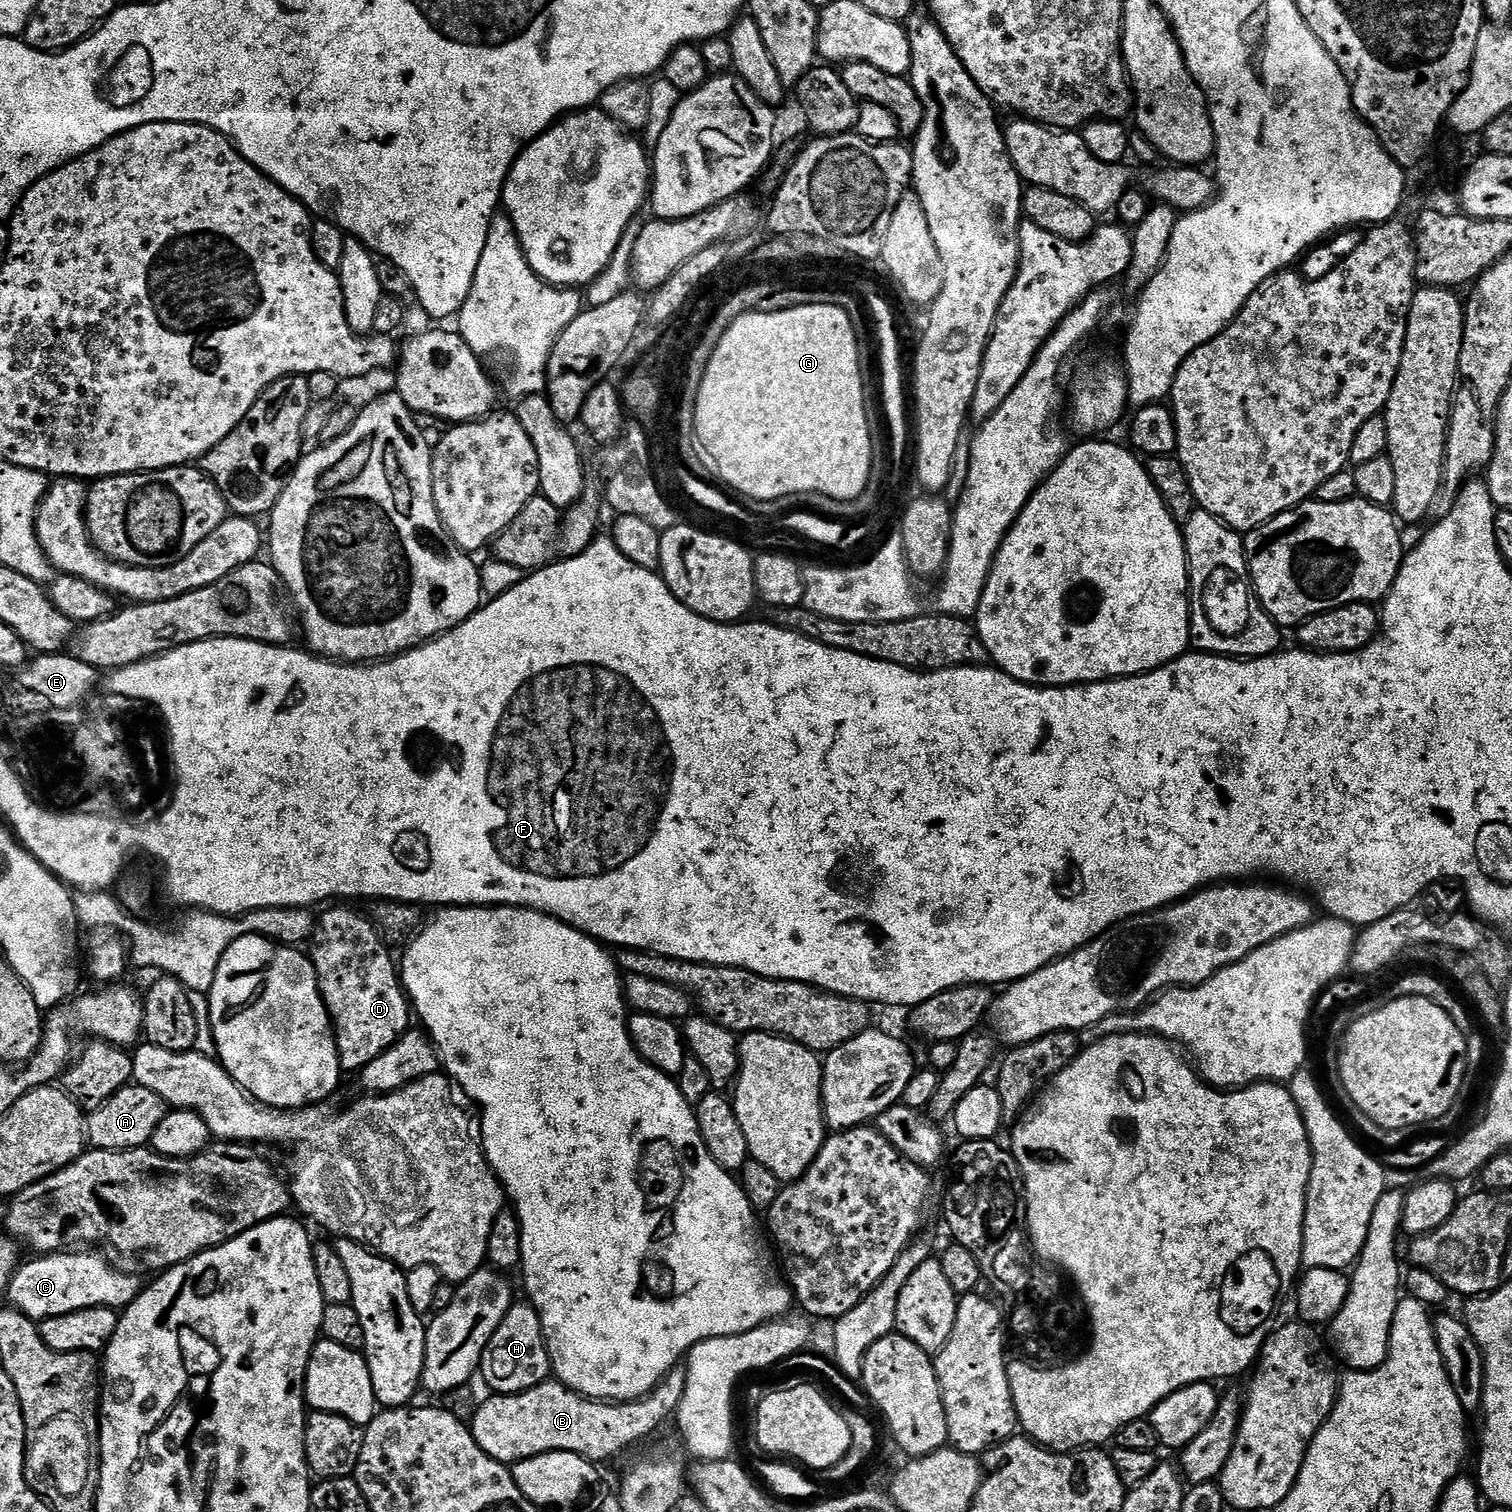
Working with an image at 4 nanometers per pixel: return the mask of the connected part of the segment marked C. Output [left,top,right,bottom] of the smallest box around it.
[7,1250,142,1322]

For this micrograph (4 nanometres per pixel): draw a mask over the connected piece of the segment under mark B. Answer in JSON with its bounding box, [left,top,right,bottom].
[470,1366,686,1466]

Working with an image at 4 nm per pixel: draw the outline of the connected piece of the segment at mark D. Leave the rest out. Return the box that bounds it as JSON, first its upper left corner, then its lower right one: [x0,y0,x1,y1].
[310,907,410,1074]

